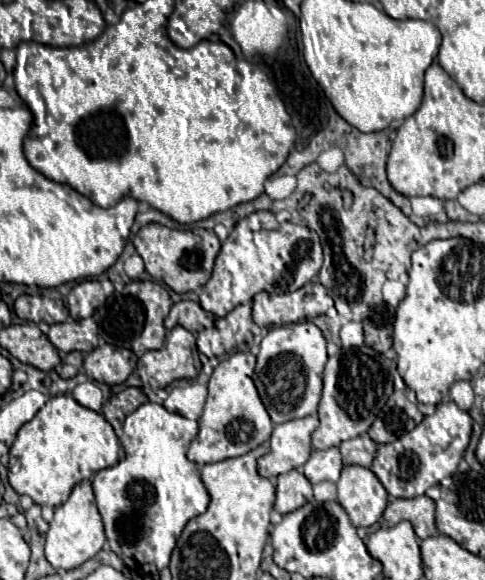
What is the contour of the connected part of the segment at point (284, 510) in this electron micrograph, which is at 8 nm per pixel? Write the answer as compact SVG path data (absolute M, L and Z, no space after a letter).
M291 470L291 472L285 472L277 478L275 510L279 514L289 514L311 500L313 500L311 482L301 472Z

